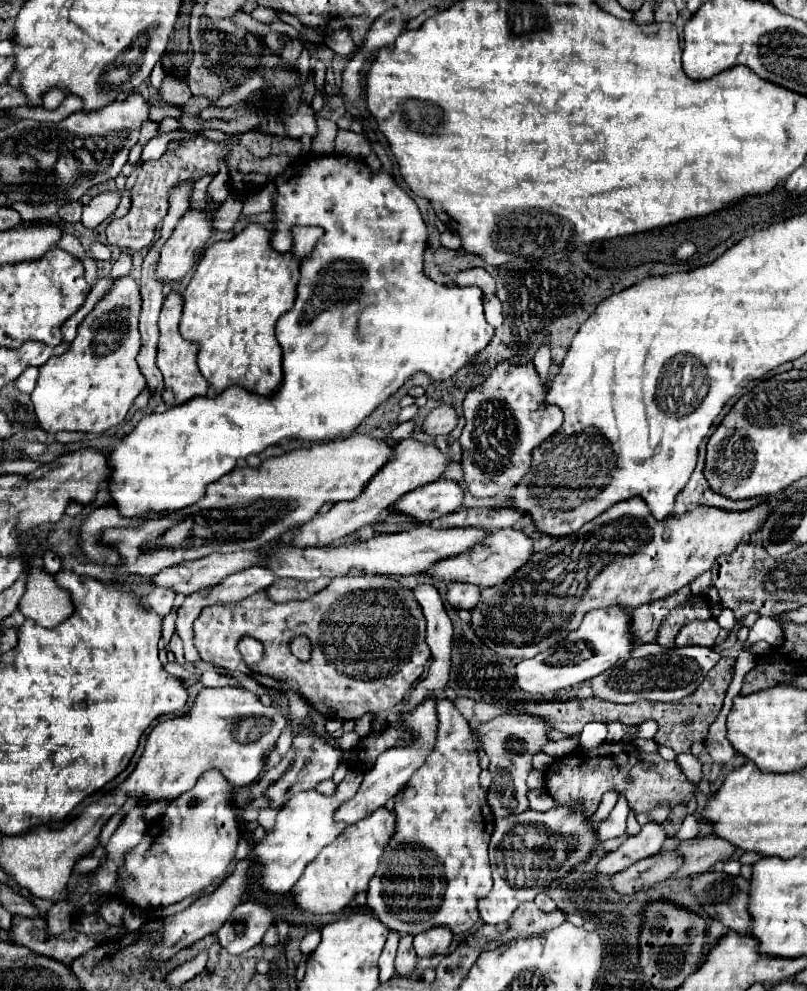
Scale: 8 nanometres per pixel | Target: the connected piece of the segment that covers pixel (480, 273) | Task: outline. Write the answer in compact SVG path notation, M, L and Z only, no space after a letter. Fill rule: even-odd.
M466 269L448 281L450 285L476 285L484 291L484 295L492 295L496 291L496 283L484 269Z

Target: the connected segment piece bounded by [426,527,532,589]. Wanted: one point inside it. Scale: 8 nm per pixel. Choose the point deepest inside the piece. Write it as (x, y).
(492, 561)

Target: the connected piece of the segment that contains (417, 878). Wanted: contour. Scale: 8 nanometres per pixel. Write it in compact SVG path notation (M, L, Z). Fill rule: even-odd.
M430 585L414 589L418 603L422 605L424 617L428 621L426 643L432 651L432 663L428 677L422 679L408 701L398 713L410 713L420 705L428 693L436 693L438 711L438 735L432 753L426 757L424 765L410 777L410 781L396 795L396 833L388 841L378 871L372 877L366 891L366 905L376 913L376 917L396 933L418 935L432 927L446 927L452 933L466 933L478 921L476 903L492 887L492 875L488 865L488 841L492 835L494 817L486 801L486 789L480 785L480 765L478 765L478 743L468 721L456 709L456 705L446 697L444 687L450 673L450 641L452 623L446 615L444 603L438 591ZM404 901L424 901L430 907L430 915L404 915Z

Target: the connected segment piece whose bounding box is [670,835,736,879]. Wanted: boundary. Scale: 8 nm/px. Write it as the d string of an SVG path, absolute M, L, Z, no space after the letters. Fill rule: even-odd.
M714 835L682 841L676 849L678 855L684 859L684 863L676 873L670 875L674 879L684 879L708 871L716 863L726 861L736 851L736 847L730 847L730 843L726 843L724 839L714 839Z

